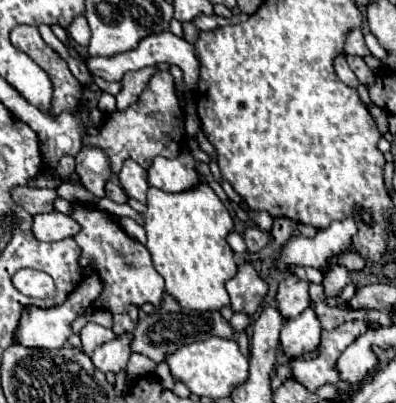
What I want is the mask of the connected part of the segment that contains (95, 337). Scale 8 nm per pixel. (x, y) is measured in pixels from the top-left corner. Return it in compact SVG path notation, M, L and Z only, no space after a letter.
M88 322L82 332L80 332L80 338L82 338L82 350L84 354L92 354L94 348L98 348L100 344L112 340L116 334L110 330L110 328L104 328L104 326L98 326L94 322Z

